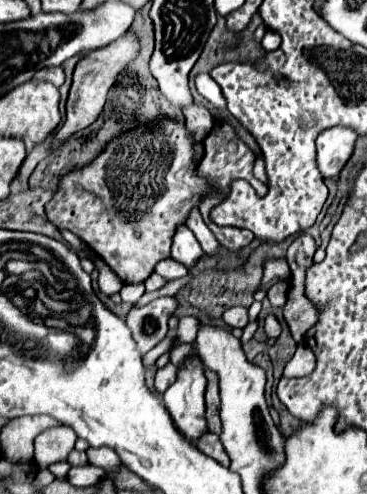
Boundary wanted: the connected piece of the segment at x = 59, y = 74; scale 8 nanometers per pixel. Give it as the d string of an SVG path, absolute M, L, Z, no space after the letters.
M59 66L59 68L43 68L41 72L37 72L35 76L33 76L33 80L37 82L37 80L41 80L41 82L49 82L49 84L53 84L53 86L61 86L63 84L63 80L65 80L65 74L63 74L63 68Z

